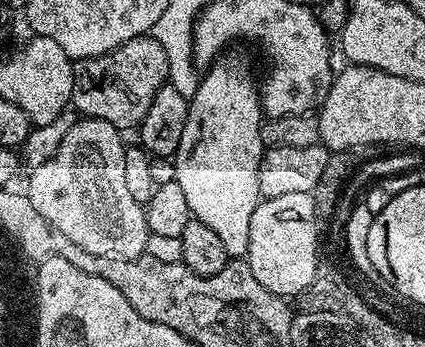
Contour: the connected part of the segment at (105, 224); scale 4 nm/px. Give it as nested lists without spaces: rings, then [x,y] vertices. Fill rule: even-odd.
[[[91,117],[75,120],[64,143],[56,147],[56,155],[48,163],[33,166],[30,186],[24,192],[38,214],[68,235],[76,247],[97,257],[133,261],[145,254],[151,231],[143,202],[132,199],[124,187],[127,146],[122,145],[122,137],[112,123]]]

